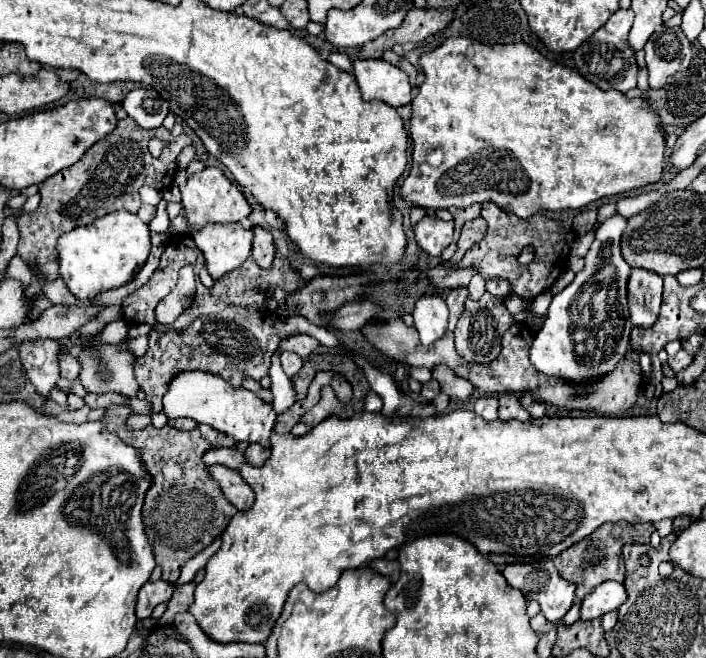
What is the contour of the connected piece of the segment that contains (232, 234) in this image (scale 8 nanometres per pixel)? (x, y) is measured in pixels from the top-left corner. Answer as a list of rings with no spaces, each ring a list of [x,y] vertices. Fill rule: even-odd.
[[[207,224],[199,232],[191,232],[191,238],[205,254],[213,280],[239,268],[251,256],[253,232],[241,224]]]

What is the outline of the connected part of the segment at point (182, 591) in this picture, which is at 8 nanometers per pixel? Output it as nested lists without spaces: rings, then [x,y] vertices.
[[[193,582],[175,588],[175,594],[171,596],[171,600],[169,600],[169,604],[167,604],[165,614],[159,618],[159,624],[165,624],[165,626],[173,624],[175,614],[185,612],[185,610],[189,608],[189,604],[193,602],[193,590],[195,590],[195,584],[193,584]]]

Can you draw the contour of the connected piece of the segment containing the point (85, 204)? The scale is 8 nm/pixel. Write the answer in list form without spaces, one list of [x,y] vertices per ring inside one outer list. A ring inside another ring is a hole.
[[[131,118],[119,120],[117,128],[107,138],[93,144],[91,150],[87,150],[87,154],[77,164],[57,172],[55,176],[51,176],[39,184],[39,190],[41,190],[39,208],[31,214],[23,214],[17,220],[17,226],[21,232],[17,254],[45,282],[59,278],[57,252],[55,252],[57,238],[63,232],[69,232],[69,230],[83,226],[83,224],[89,224],[97,216],[105,216],[115,210],[137,212],[141,206],[139,188],[143,184],[153,186],[157,190],[171,186],[173,174],[177,172],[175,158],[189,144],[191,144],[191,138],[187,134],[181,134],[175,138],[163,126],[157,130],[143,130]],[[151,138],[159,138],[159,140],[167,142],[163,148],[163,154],[159,158],[153,158],[147,152],[147,144]],[[71,216],[75,216],[75,218],[71,218]]]

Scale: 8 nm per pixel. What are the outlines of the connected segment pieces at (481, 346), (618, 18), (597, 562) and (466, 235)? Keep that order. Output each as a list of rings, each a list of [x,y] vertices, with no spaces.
[[[485,292],[477,302],[467,300],[467,306],[457,322],[455,328],[455,348],[457,352],[467,360],[467,362],[477,362],[477,364],[489,364],[499,356],[501,350],[501,338],[505,330],[513,324],[513,316],[507,312],[503,302],[493,298],[489,292]]]
[[[617,10],[607,24],[597,30],[589,40],[585,40],[577,50],[575,50],[575,64],[577,70],[583,78],[593,82],[601,90],[619,90],[627,92],[637,86],[637,62],[635,62],[635,52],[631,50],[627,36],[633,24],[633,10]]]
[[[625,522],[617,524],[603,524],[599,526],[589,538],[577,542],[571,546],[571,550],[563,550],[563,554],[555,556],[555,566],[567,582],[573,582],[577,586],[577,596],[583,598],[589,594],[597,584],[605,580],[623,582],[625,580],[625,562],[623,562],[623,546],[625,544],[643,544],[649,542],[649,536],[655,532],[653,524],[637,524],[629,526]]]
[[[475,218],[471,222],[465,222],[465,226],[461,230],[461,236],[457,240],[457,250],[455,250],[455,254],[451,256],[449,262],[461,262],[463,256],[465,256],[465,252],[471,246],[475,246],[479,240],[483,240],[485,230],[487,230],[487,222],[483,218]]]

